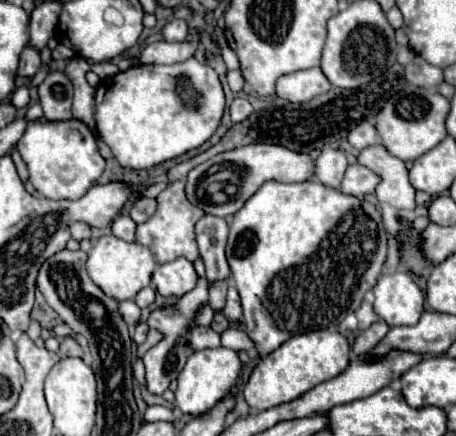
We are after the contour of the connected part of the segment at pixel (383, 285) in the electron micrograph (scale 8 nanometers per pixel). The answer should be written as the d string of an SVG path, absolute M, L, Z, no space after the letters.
M405 271L383 275L373 287L373 293L375 313L391 327L415 325L419 321L425 295Z

